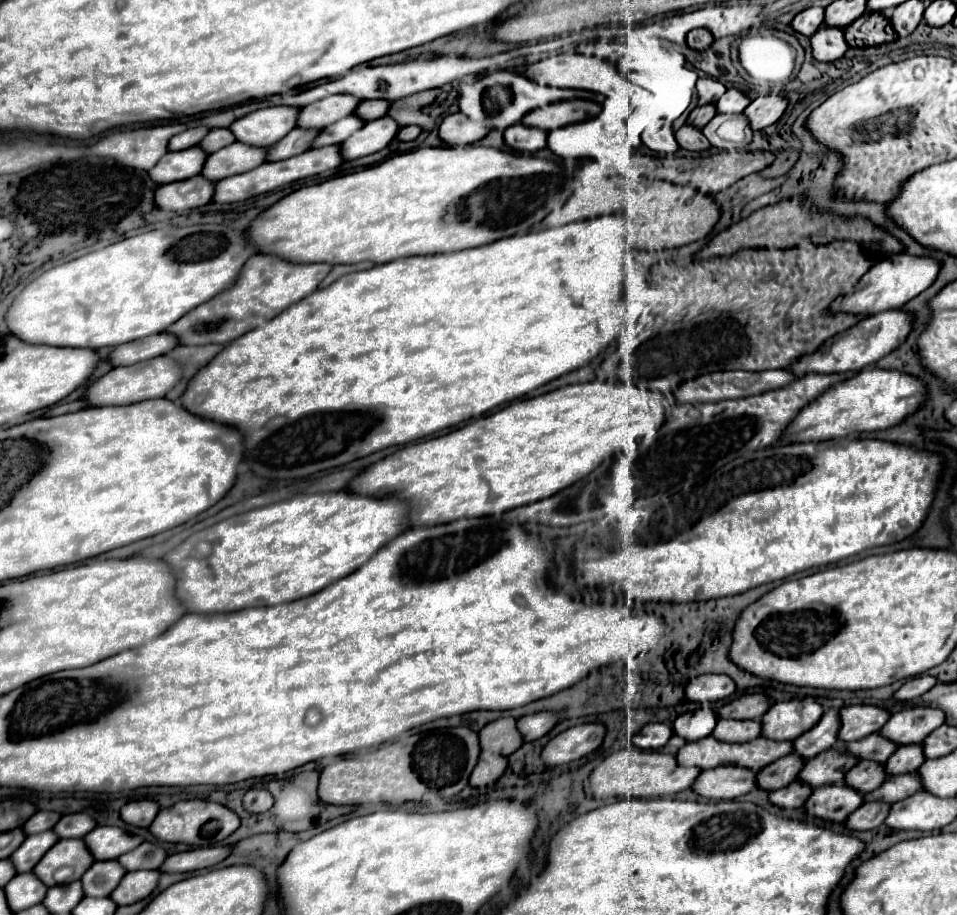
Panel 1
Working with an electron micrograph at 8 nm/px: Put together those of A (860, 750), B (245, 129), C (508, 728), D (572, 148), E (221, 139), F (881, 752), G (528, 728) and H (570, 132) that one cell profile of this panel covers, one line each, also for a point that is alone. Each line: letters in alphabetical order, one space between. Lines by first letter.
A F
B
C
D H
E
G

